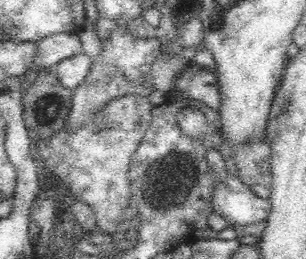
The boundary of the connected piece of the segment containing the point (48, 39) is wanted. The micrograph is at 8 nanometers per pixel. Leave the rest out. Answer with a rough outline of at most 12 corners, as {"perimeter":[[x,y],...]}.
{"perimeter":[[75,33],[37,42],[35,68],[52,68],[81,51]]}

